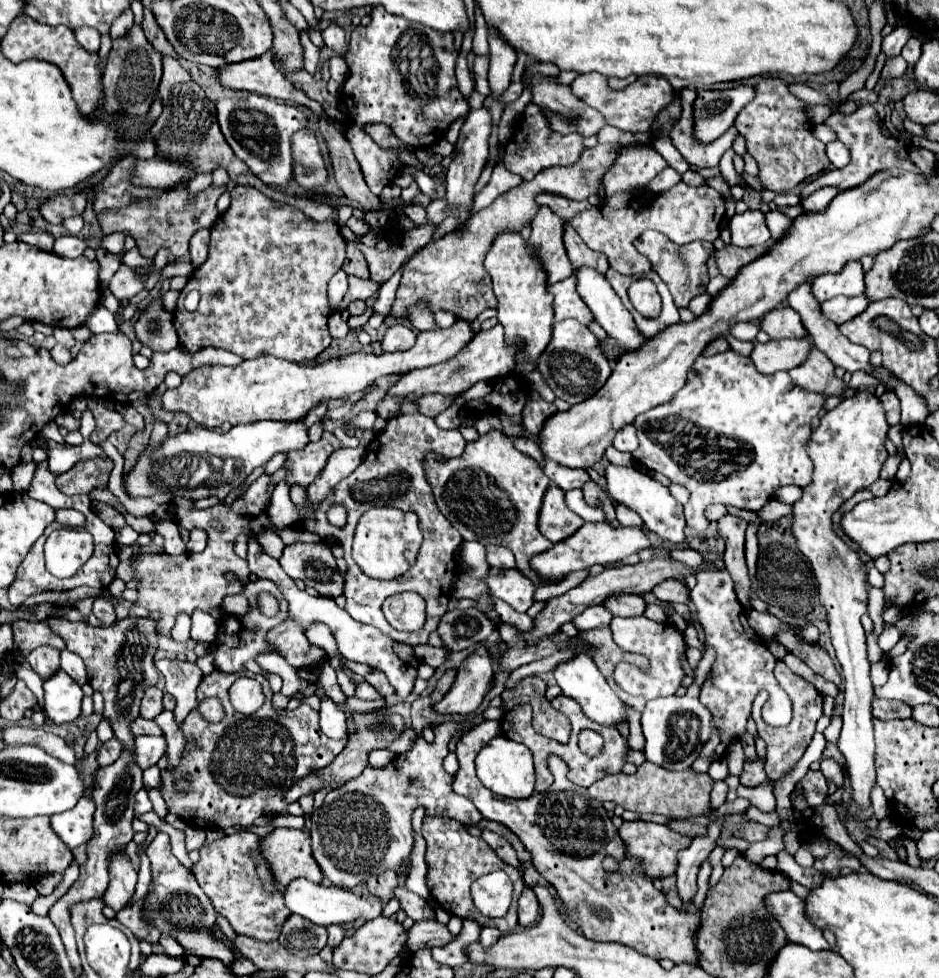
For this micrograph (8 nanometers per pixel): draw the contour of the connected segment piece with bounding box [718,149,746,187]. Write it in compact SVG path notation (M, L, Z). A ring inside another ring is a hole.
M728 149L728 151L722 155L722 159L720 159L720 163L718 163L720 173L728 179L730 185L742 185L742 187L746 187L746 183L740 181L740 177L736 177L736 171L734 171L734 165L732 165L732 157L734 157L734 155L736 155L734 149Z

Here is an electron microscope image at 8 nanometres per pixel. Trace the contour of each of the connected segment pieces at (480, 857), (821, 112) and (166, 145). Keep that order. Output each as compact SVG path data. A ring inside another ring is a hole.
M426 815L424 817L424 823L422 823L422 835L426 839L426 863L428 863L428 873L426 873L426 887L430 891L430 895L440 903L440 907L444 907L448 913L452 915L458 915L462 919L476 919L482 927L498 927L502 933L510 933L514 931L514 927L518 925L518 897L520 897L520 891L524 889L524 881L522 881L522 875L512 869L510 865L506 865L504 861L500 861L496 857L496 853L492 853L492 849L488 849L488 843L484 839L478 839L478 837L472 837L466 827L454 819L448 819L448 817L440 817L440 815ZM492 871L504 871L512 883L514 883L514 899L512 899L512 905L508 909L508 913L502 917L502 919L488 919L484 917L472 903L472 897L470 897L470 885L486 875L486 873L492 873Z
M810 105L808 117L812 117L812 123L824 123L830 117L830 109L824 105Z
M164 57L164 75L158 87L158 93L164 101L164 111L152 125L152 133L156 133L156 143L160 145L160 153L192 153L196 157L196 171L198 173L212 173L216 165L226 167L230 181L236 185L252 185L258 191L262 191L266 197L280 201L280 203L290 203L290 199L298 199L298 195L286 195L278 189L272 189L264 185L250 169L240 161L232 149L228 149L228 143L224 141L224 135L220 133L220 127L216 125L216 107L214 103L204 95L200 85L190 77L190 73L174 59L174 57Z

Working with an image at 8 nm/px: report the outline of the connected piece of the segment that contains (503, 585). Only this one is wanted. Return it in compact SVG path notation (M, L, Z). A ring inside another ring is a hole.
M490 567L484 583L488 585L490 595L506 601L518 613L526 613L528 607L534 603L536 585L532 585L532 581L528 581L518 569Z

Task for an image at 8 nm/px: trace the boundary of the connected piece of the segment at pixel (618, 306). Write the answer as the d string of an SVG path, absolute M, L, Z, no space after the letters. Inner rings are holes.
M580 269L576 277L578 293L594 313L594 319L602 325L602 329L618 341L624 353L638 351L646 343L646 337L640 335L634 317L622 305L620 297L612 293L606 277L596 273L594 269Z

